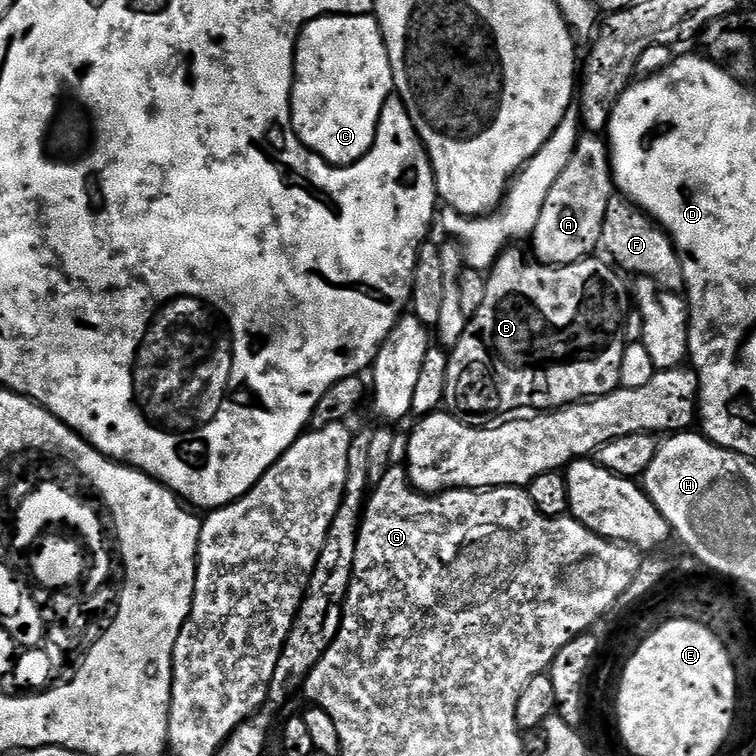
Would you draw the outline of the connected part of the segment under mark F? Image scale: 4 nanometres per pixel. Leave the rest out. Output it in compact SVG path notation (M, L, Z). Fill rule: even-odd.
M613 194L610 198L610 202L606 206L606 218L602 218L602 238L600 243L603 251L608 251L606 253L607 259L621 273L629 274L628 272L632 272L633 277L645 276L653 280L658 286L662 286L671 292L683 293L685 291L682 262L680 261L680 255L676 253L676 247L672 245L672 239L648 213L639 208L638 205L633 204L627 196Z

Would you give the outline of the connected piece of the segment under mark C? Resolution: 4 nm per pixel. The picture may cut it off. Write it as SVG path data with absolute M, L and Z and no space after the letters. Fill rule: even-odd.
M328 15L310 21L296 44L291 120L296 137L333 167L344 167L369 152L377 134L382 107L393 95L393 68L375 15Z

